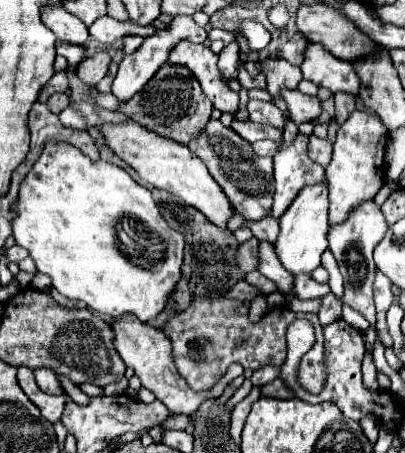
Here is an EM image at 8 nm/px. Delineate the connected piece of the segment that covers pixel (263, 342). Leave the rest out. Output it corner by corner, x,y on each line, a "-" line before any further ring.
198,299
198,303
192,303
186,313
172,315
170,323
164,327
164,333
174,345
174,361
186,383
190,383
194,391
208,391
220,381
232,363
240,363
244,369
252,371
264,365
280,367
286,361
286,329
294,319
308,319
316,329
316,343
300,361
298,383
306,389
324,387
324,335
316,313
294,313
282,305
268,311
260,323
250,323
248,309
240,301
216,299
210,303
208,299

